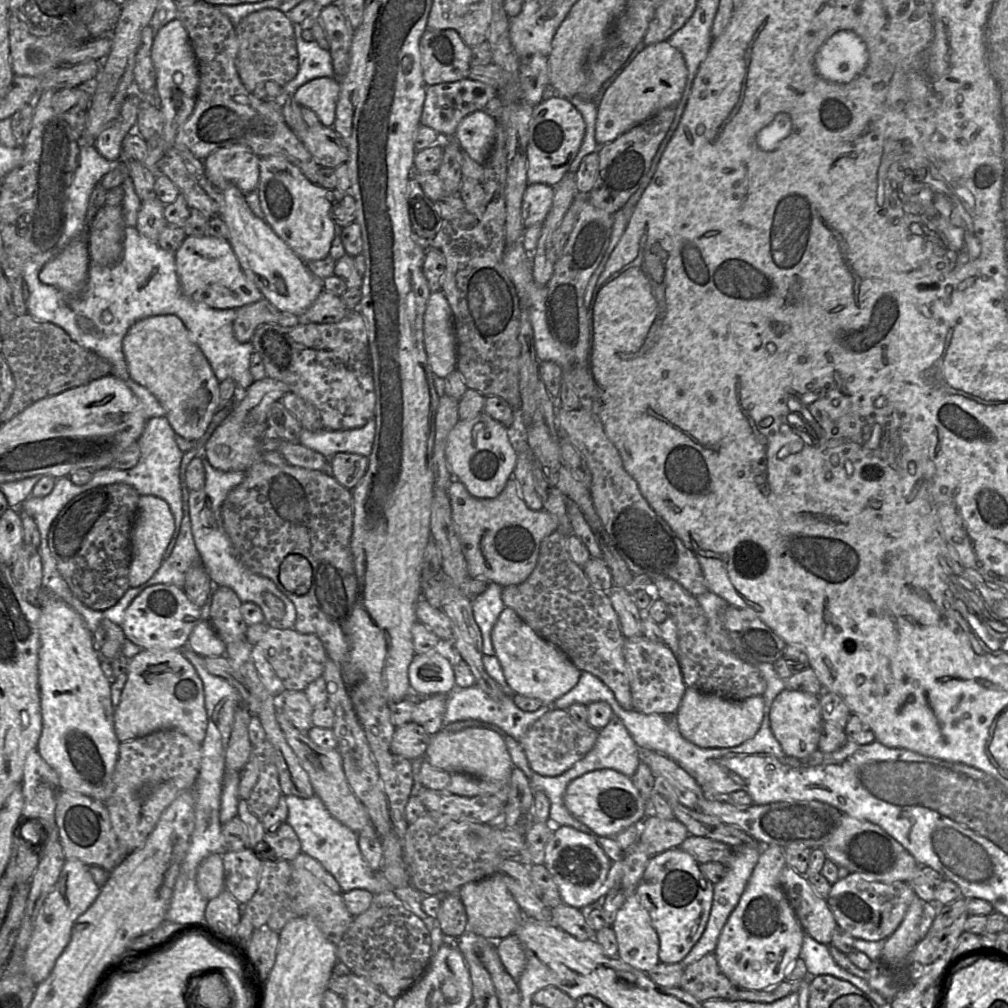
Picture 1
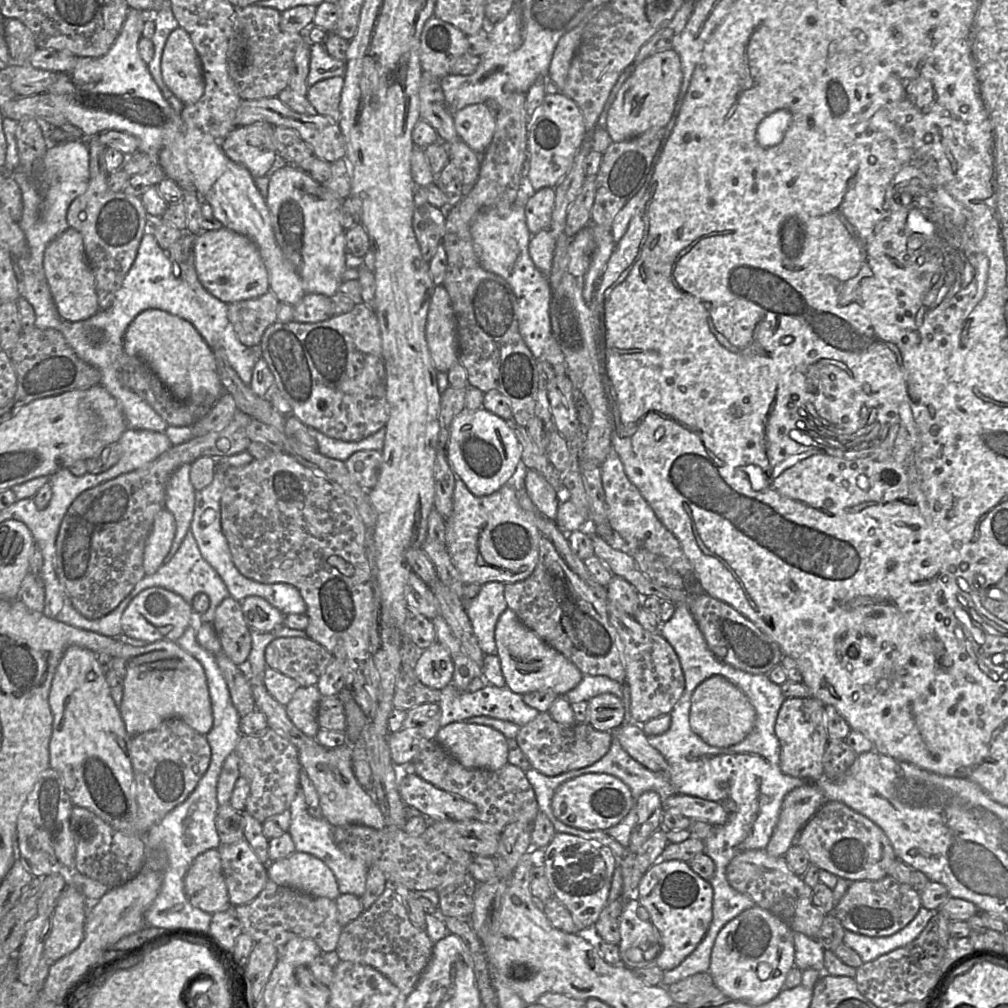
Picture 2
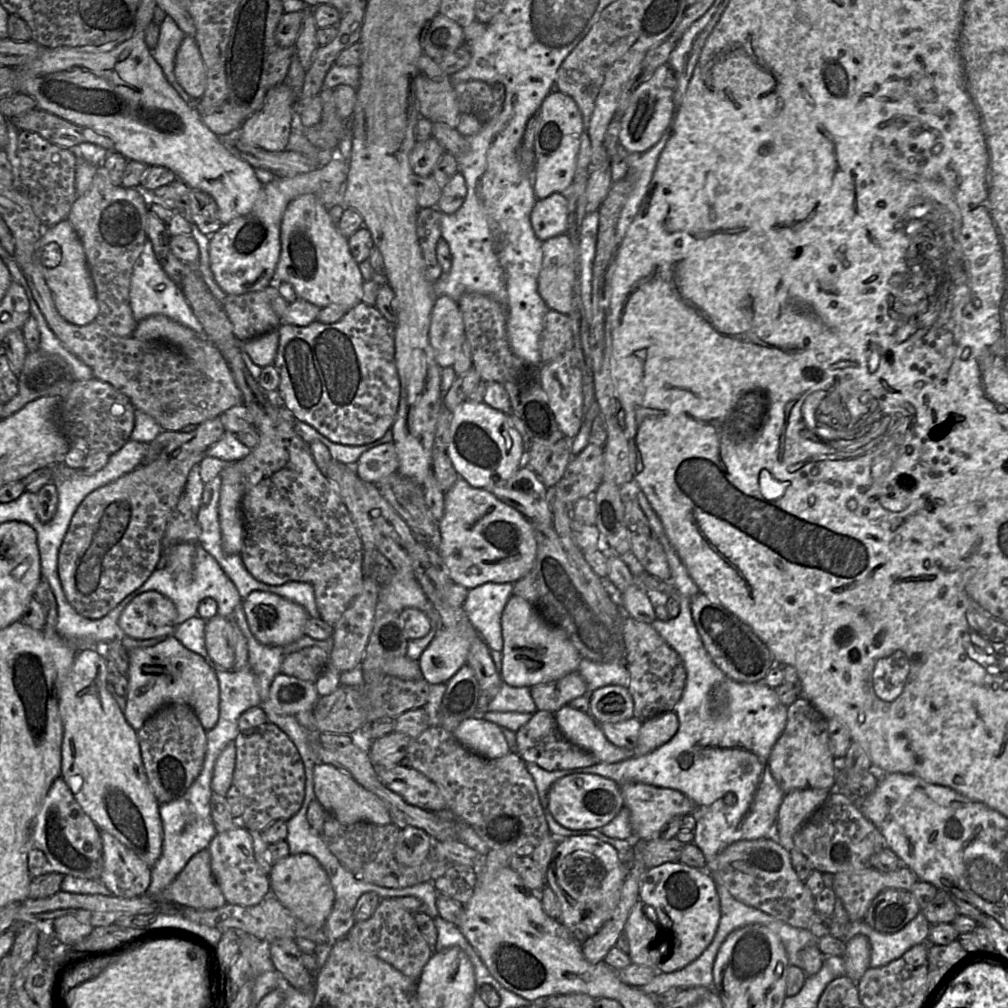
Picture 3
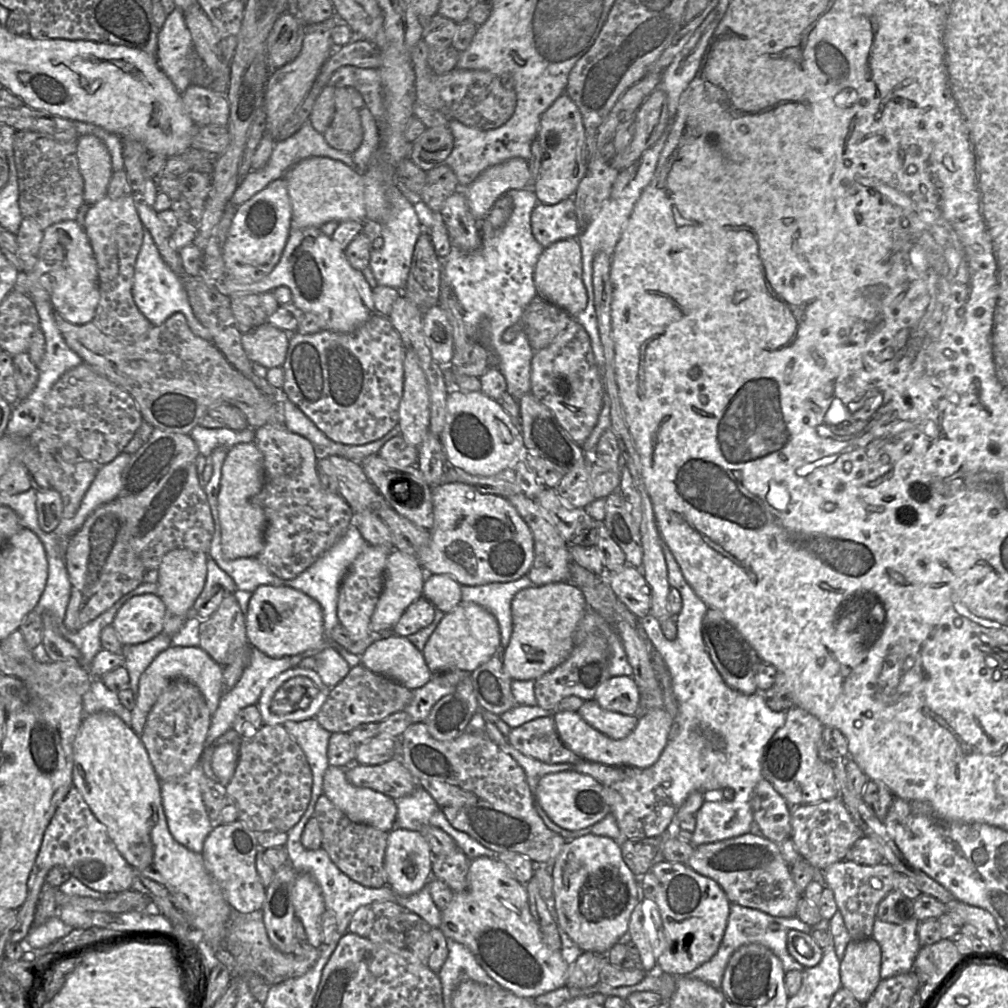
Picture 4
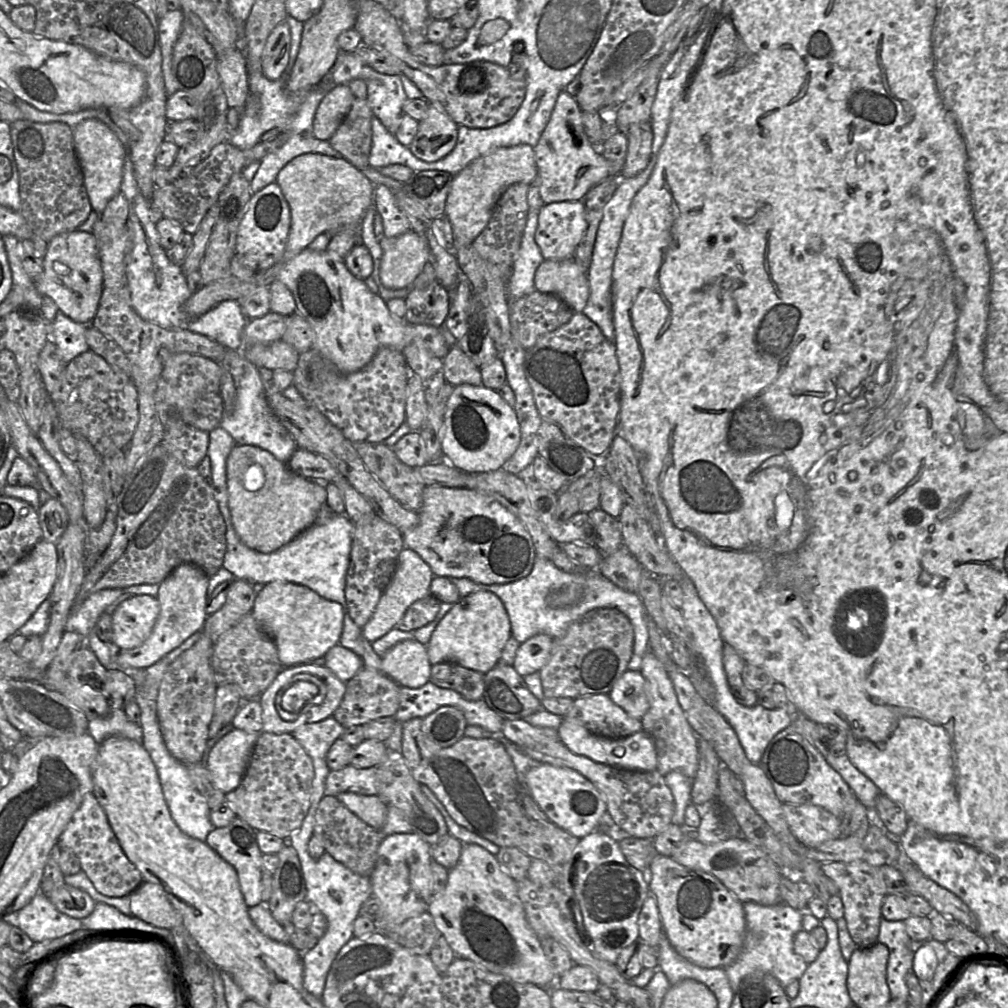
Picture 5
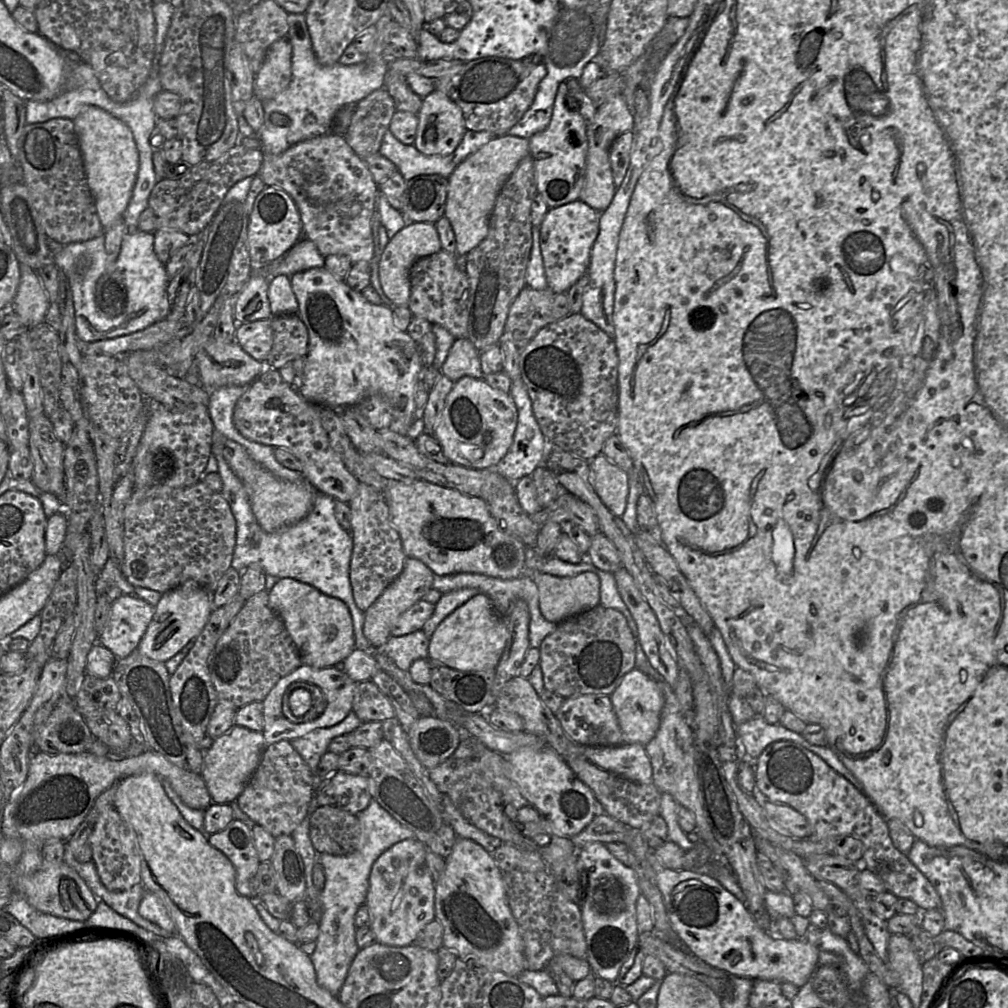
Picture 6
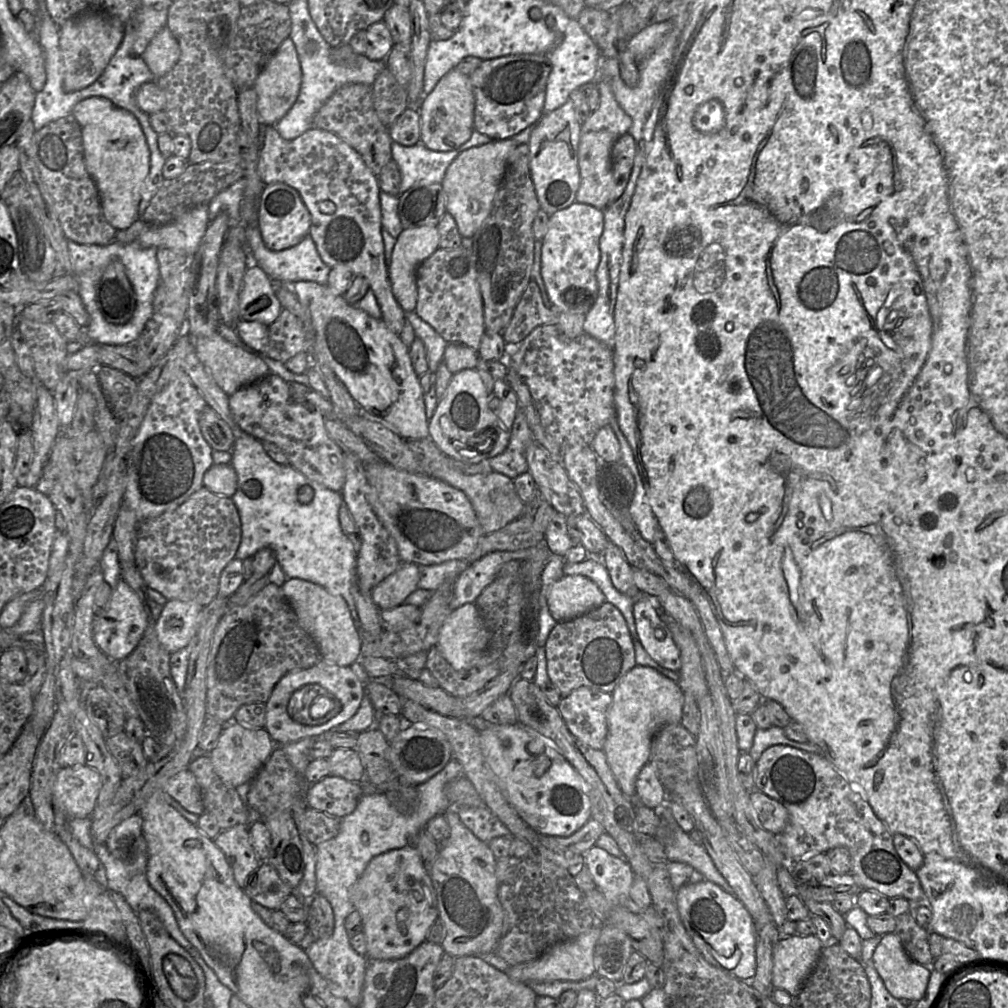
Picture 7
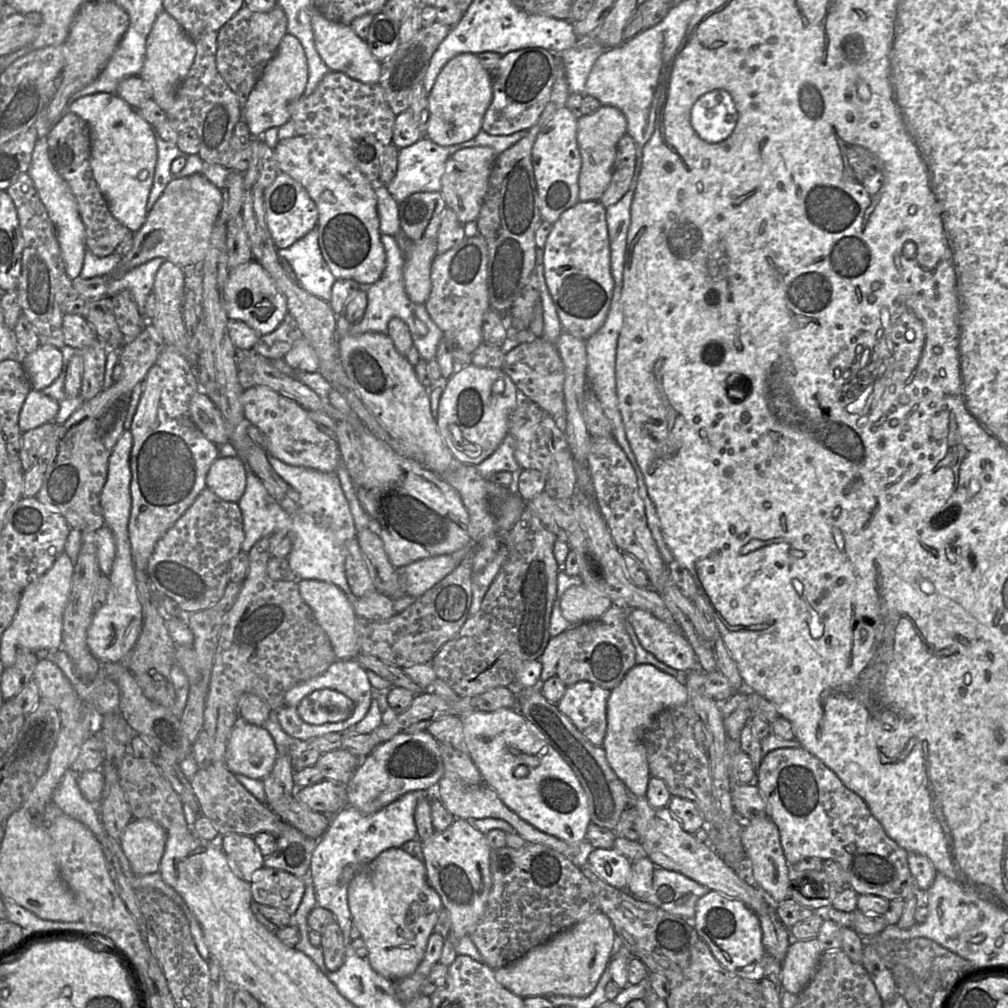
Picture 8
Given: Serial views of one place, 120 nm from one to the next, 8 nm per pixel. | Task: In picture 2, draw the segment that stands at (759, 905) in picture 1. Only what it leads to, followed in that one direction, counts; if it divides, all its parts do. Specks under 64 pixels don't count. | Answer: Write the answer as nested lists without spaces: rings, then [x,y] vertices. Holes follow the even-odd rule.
[[[804,783],[789,792],[784,798],[778,823],[765,849],[767,853],[774,857],[785,856],[803,827],[824,803],[824,794],[815,783]],[[756,905],[729,921],[719,932],[711,953],[709,972],[714,984],[732,1001],[759,1006],[771,1001],[784,988],[786,977],[795,965],[794,931],[779,917]]]

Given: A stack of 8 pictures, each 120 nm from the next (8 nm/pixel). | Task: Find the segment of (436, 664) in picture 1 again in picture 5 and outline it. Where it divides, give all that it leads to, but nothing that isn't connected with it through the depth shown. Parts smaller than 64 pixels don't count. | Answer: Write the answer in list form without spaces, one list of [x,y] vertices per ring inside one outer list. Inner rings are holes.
[[[476,592],[460,598],[442,618],[426,646],[431,665],[449,662],[487,673],[495,667],[511,636],[510,622],[500,599],[491,592]]]

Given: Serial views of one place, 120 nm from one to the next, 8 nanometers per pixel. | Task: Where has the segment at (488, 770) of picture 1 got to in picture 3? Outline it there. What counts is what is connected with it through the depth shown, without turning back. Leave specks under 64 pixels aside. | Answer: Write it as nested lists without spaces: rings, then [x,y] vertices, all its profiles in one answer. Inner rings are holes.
[[[470,717],[453,731],[454,738],[470,751],[487,759],[496,759],[509,753],[501,728],[482,718]]]

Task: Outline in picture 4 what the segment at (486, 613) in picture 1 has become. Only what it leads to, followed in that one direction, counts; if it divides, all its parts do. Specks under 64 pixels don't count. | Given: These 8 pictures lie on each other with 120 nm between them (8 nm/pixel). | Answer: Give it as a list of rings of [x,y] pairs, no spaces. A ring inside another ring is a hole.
[[[528,575],[515,581],[493,582],[479,586],[461,585],[463,603],[476,603],[497,619],[501,635],[500,648],[508,646],[512,634],[511,602],[520,590],[534,586]]]

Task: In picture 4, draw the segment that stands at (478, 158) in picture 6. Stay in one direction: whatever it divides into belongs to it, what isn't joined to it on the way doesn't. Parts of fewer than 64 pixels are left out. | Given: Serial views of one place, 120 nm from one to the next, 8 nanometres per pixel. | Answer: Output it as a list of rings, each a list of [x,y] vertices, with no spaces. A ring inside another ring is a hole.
[[[515,157],[484,170],[464,191],[471,214],[482,220],[495,202],[510,190],[529,187],[528,161]]]

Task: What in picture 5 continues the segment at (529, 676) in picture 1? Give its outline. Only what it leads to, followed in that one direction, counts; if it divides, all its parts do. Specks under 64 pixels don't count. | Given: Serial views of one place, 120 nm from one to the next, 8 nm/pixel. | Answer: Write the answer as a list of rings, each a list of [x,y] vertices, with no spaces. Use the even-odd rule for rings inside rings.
[[[538,634],[521,643],[512,664],[522,677],[539,672],[550,659],[554,639],[545,634]]]

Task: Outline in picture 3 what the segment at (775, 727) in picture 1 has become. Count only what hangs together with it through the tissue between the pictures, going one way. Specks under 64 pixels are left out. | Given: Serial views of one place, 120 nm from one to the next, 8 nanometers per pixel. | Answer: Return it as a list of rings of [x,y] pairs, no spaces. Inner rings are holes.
[[[799,697],[787,707],[786,726],[771,750],[769,767],[785,794],[807,788],[836,790],[836,769],[830,749],[828,720],[806,698]]]

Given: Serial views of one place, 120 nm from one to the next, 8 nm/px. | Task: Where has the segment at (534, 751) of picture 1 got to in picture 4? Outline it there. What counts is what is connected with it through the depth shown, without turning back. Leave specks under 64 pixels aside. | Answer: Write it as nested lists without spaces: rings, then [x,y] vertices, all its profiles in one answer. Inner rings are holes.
[[[553,715],[511,728],[507,740],[525,756],[547,764],[576,764],[582,760],[559,739]]]

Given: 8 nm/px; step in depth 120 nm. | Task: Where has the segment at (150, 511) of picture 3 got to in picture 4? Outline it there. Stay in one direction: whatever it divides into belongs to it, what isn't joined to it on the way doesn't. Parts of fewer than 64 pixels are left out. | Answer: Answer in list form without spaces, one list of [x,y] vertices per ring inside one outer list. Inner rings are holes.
[[[117,497],[97,507],[71,536],[65,550],[65,565],[71,583],[64,619],[67,630],[82,629],[143,583],[146,570],[128,541],[126,528],[126,511]]]

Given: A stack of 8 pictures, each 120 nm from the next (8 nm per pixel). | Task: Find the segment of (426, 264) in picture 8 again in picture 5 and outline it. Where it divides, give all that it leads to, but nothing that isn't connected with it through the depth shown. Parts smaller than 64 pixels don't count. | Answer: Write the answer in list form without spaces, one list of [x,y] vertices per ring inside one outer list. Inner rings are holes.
[[[413,230],[379,243],[383,249],[380,262],[380,280],[388,289],[409,287],[430,262],[426,241]]]

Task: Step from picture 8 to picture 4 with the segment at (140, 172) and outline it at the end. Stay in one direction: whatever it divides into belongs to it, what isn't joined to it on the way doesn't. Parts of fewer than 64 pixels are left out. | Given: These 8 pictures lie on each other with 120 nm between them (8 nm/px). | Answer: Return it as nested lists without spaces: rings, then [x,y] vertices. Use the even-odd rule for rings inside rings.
[[[82,135],[77,139],[77,159],[84,181],[83,200],[92,205],[107,195],[113,173],[111,156],[101,139]]]

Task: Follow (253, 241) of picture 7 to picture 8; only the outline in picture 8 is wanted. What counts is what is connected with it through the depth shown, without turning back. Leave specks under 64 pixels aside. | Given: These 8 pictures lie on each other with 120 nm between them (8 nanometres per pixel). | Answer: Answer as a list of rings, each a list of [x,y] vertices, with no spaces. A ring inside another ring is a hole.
[[[317,226],[287,249],[278,249],[281,259],[291,266],[299,285],[308,293],[330,304],[336,278],[330,271],[319,246]]]

